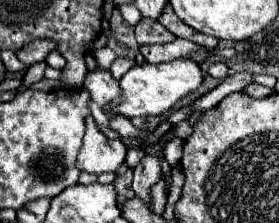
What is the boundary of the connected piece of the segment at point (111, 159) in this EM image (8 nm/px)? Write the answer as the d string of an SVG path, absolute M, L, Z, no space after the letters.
M87 121L87 133L83 139L83 149L79 151L79 169L89 173L105 173L117 171L127 157L127 147L121 141L107 139L93 123Z

